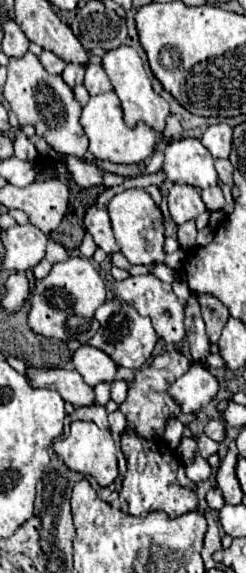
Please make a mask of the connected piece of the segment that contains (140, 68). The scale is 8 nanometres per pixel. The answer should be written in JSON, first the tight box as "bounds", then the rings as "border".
{"bounds":[103,46,169,132],"border":[[[119,46],[119,48],[111,50],[111,52],[105,52],[105,56],[103,56],[103,68],[105,68],[105,72],[107,72],[107,76],[109,76],[111,84],[113,84],[115,94],[121,100],[125,122],[129,126],[135,126],[137,122],[145,122],[151,128],[163,132],[165,118],[169,114],[169,104],[165,102],[165,98],[161,98],[153,90],[151,78],[145,72],[145,64],[143,64],[143,58],[139,56],[139,52],[135,48],[131,48],[131,46]]]}

